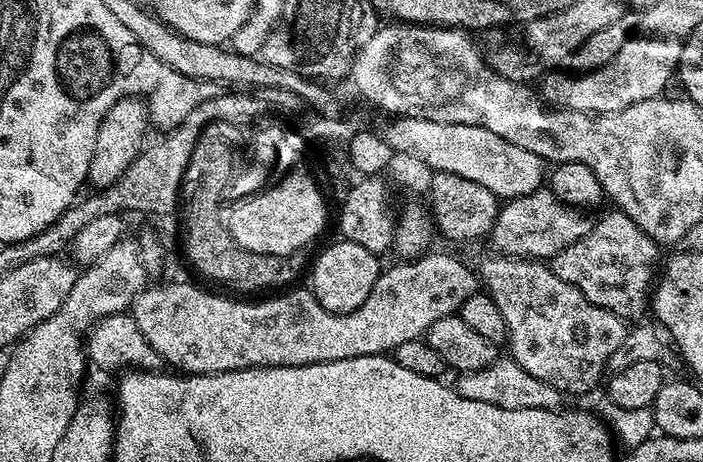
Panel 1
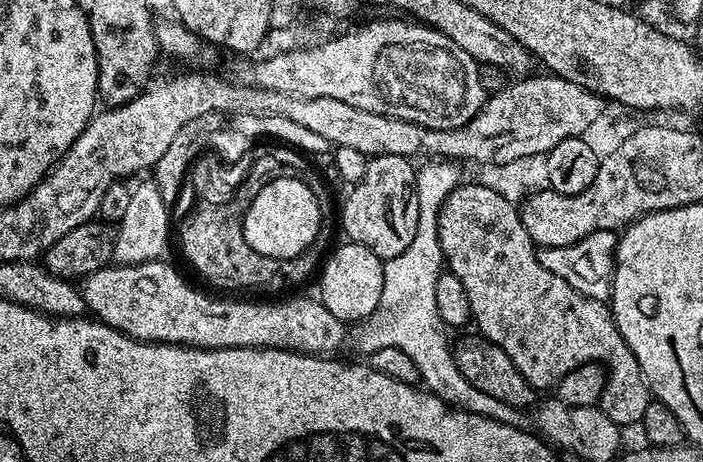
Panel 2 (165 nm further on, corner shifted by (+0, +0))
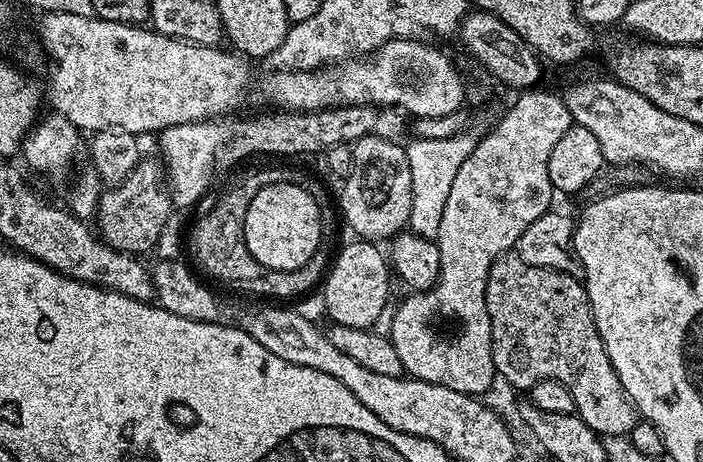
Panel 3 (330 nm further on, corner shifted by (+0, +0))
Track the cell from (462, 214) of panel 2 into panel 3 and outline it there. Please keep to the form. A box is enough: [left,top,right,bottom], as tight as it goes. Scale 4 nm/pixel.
[486,254,636,438]

